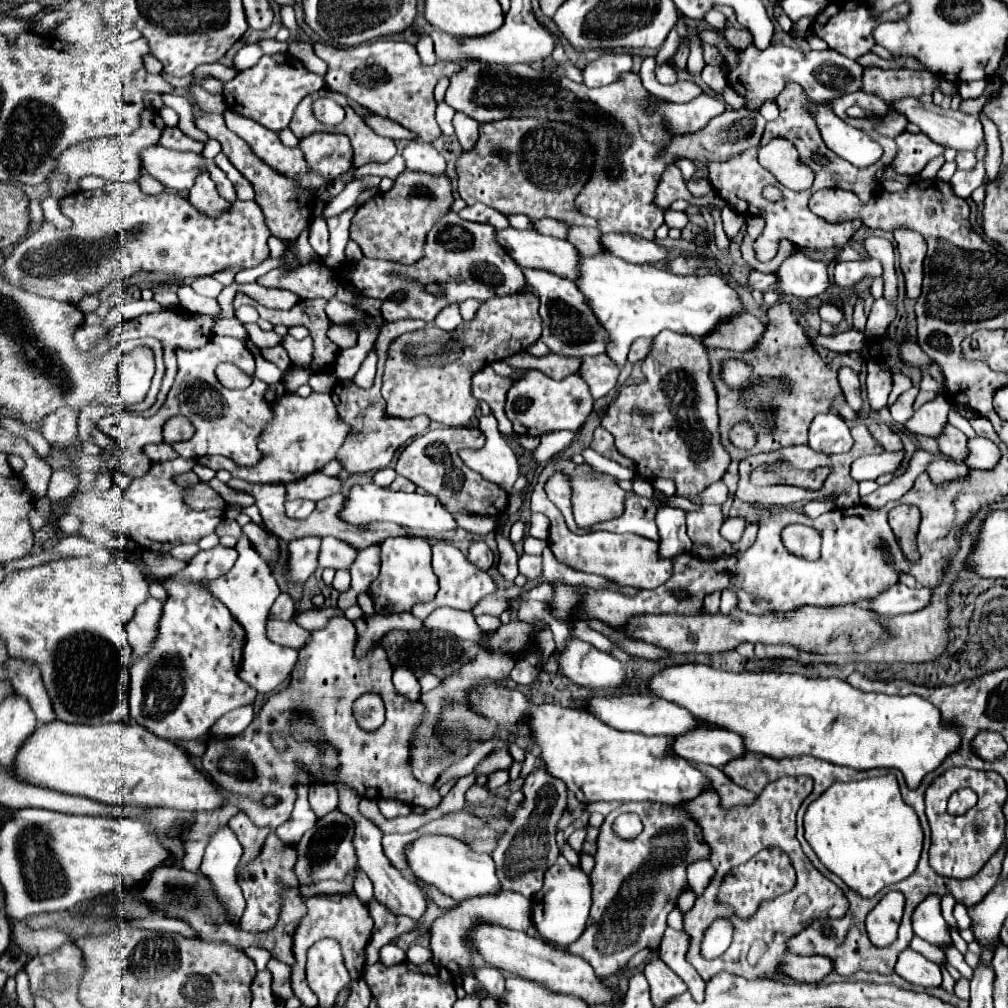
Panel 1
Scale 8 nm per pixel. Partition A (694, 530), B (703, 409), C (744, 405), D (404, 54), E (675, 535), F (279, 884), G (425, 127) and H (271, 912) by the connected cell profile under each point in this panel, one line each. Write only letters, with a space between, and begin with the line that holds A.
A
B
C
D G
E
F H

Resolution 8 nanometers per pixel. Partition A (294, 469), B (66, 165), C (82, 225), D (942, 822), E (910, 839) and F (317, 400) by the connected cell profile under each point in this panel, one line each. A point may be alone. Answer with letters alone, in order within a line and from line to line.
A F
B
C
D
E

